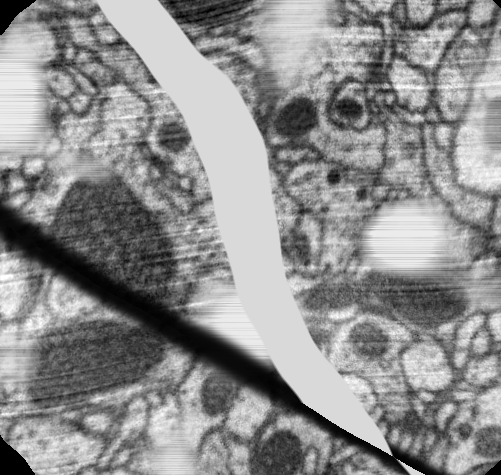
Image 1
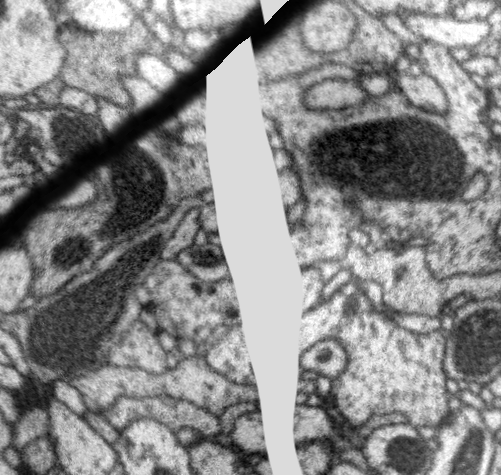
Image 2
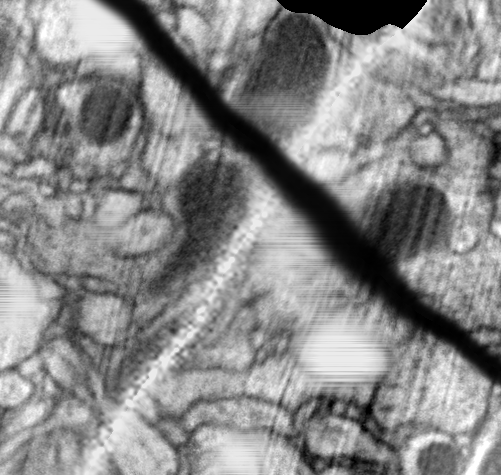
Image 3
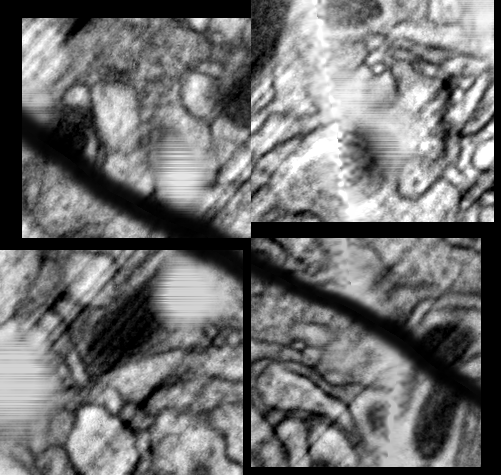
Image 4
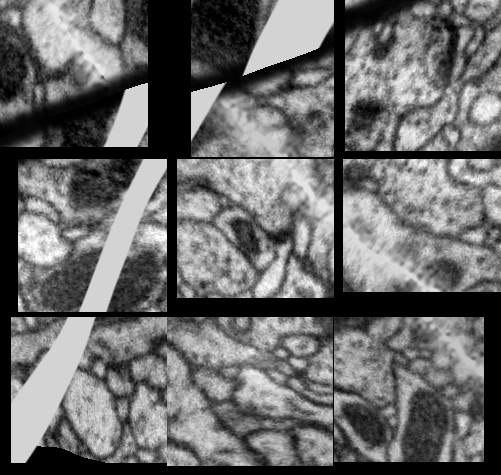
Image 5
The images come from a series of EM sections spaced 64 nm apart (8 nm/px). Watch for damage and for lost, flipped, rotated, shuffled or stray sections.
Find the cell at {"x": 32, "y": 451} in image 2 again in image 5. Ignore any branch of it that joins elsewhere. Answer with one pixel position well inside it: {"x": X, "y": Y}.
{"x": 70, "y": 445}

